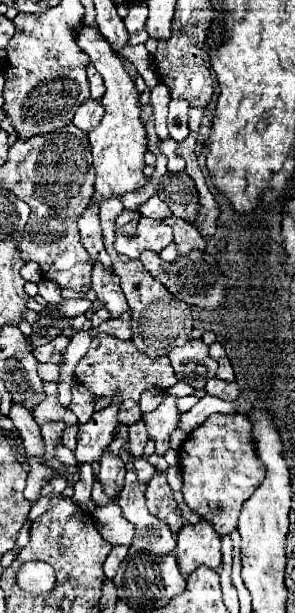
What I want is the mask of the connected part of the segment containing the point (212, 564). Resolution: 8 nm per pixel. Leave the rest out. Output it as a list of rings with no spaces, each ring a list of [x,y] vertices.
[[[200,520],[198,524],[184,524],[176,542],[176,558],[184,576],[190,576],[198,566],[208,566],[212,570],[220,568],[220,538],[210,522]]]

